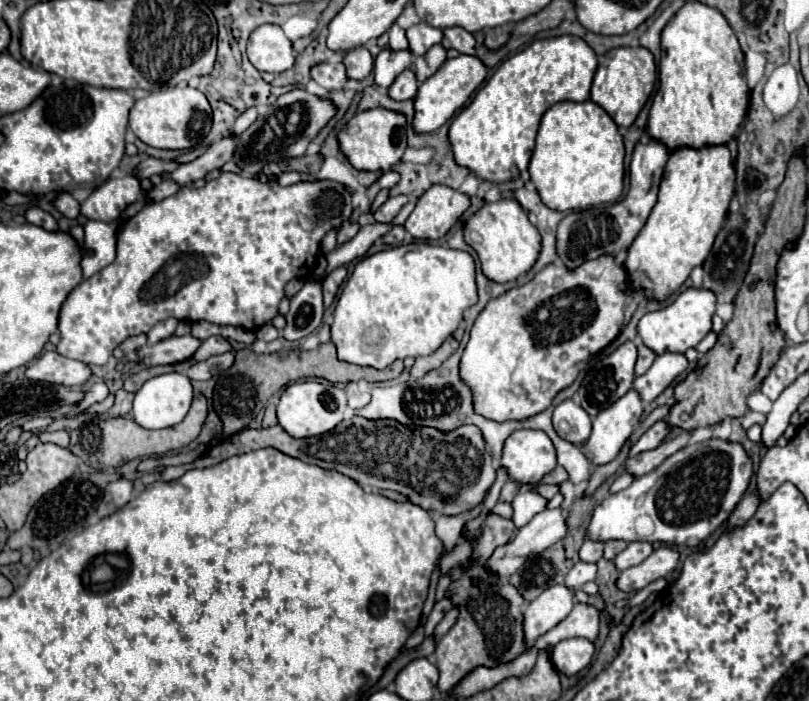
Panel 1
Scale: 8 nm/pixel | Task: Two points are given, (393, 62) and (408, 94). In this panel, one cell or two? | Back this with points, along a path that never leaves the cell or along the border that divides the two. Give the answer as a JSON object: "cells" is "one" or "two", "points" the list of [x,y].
{"cells":"two","points":[[386,91],[392,85],[392,82],[394,82],[394,80],[404,70],[414,69]]}

